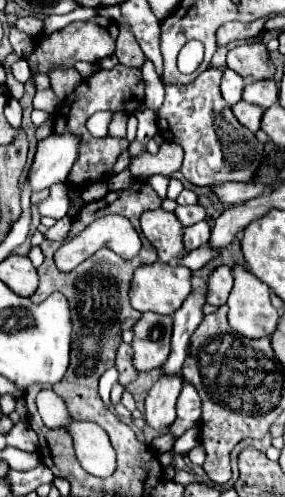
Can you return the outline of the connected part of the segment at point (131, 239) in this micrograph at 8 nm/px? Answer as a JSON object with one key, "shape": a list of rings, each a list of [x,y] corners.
{"shape":[[[105,215],[95,219],[89,227],[85,227],[77,237],[65,241],[57,253],[55,253],[55,263],[61,271],[71,271],[75,269],[81,261],[85,261],[87,257],[91,257],[97,249],[101,247],[109,247],[113,249],[121,259],[133,259],[139,251],[141,251],[141,239],[137,235],[137,231],[133,229],[133,225],[129,223],[129,219],[125,219],[123,215]]]}

